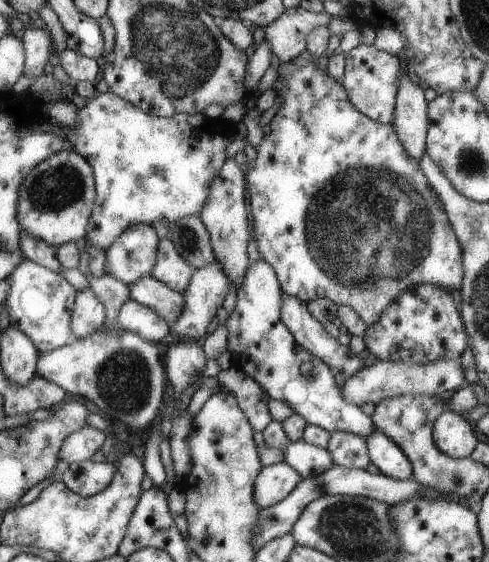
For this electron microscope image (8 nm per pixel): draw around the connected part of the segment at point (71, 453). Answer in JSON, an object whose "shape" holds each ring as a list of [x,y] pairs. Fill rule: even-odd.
{"shape":[[[83,425],[63,440],[57,458],[69,464],[95,459],[106,435],[106,431]]]}

